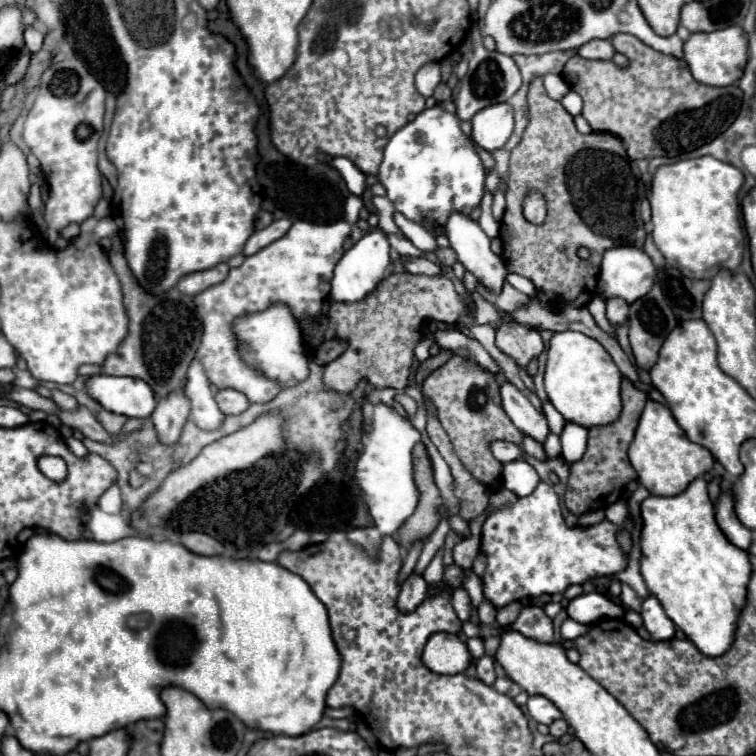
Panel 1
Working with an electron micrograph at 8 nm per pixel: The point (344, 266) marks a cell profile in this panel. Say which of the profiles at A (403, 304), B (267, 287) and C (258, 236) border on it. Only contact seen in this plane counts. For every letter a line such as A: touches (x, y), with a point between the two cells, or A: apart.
A: touches (360, 300)
B: touches (333, 274)
C: apart

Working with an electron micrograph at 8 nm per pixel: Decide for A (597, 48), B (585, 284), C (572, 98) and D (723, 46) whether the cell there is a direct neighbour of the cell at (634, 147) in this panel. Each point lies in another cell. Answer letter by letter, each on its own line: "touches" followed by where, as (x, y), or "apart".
A: touches (592, 59)
B: touches (615, 136)
C: touches (581, 98)
D: touches (702, 82)

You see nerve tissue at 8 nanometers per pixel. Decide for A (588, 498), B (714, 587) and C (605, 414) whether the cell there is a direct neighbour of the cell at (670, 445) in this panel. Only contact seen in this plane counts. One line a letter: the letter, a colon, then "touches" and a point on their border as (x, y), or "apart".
A: touches (632, 440)
B: touches (680, 492)
C: apart

